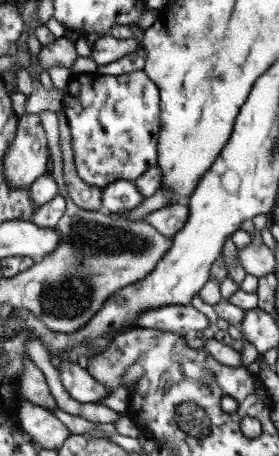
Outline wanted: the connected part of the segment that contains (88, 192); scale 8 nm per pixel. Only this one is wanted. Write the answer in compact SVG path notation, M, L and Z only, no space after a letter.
M72 163L63 165L63 183L65 192L76 207L86 211L101 211L101 189L86 185L77 176Z

